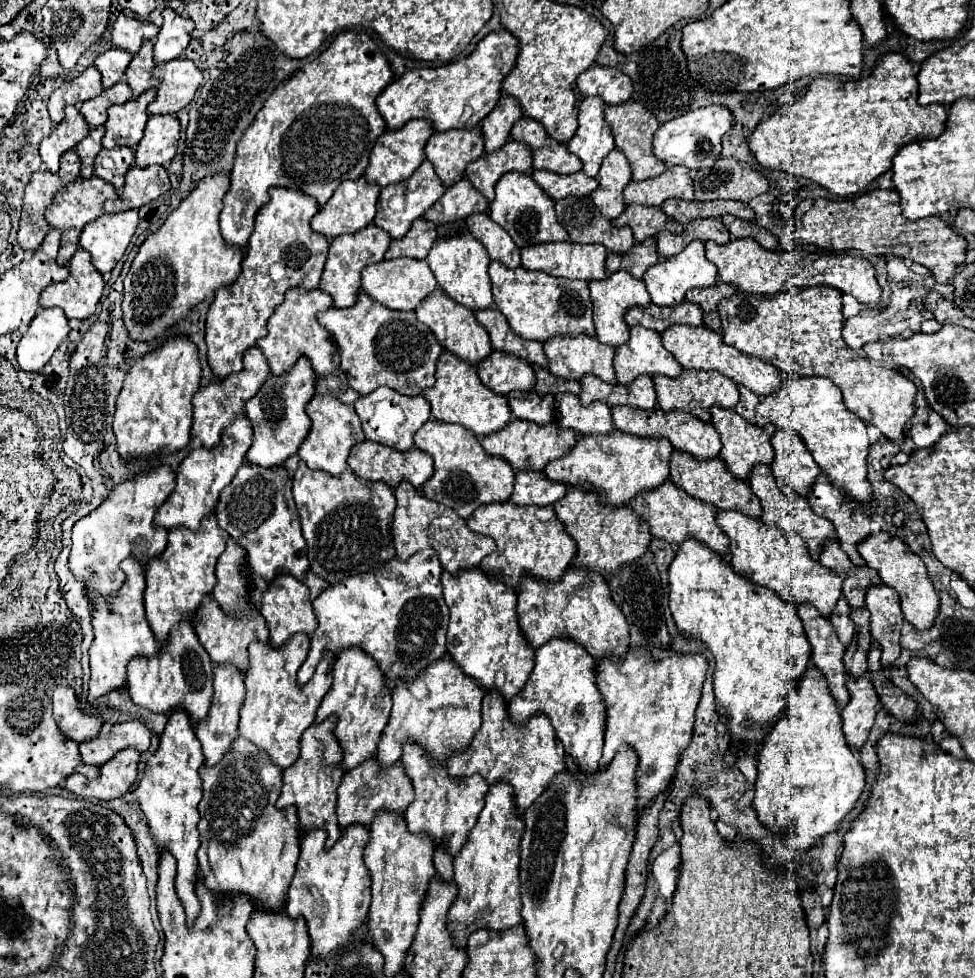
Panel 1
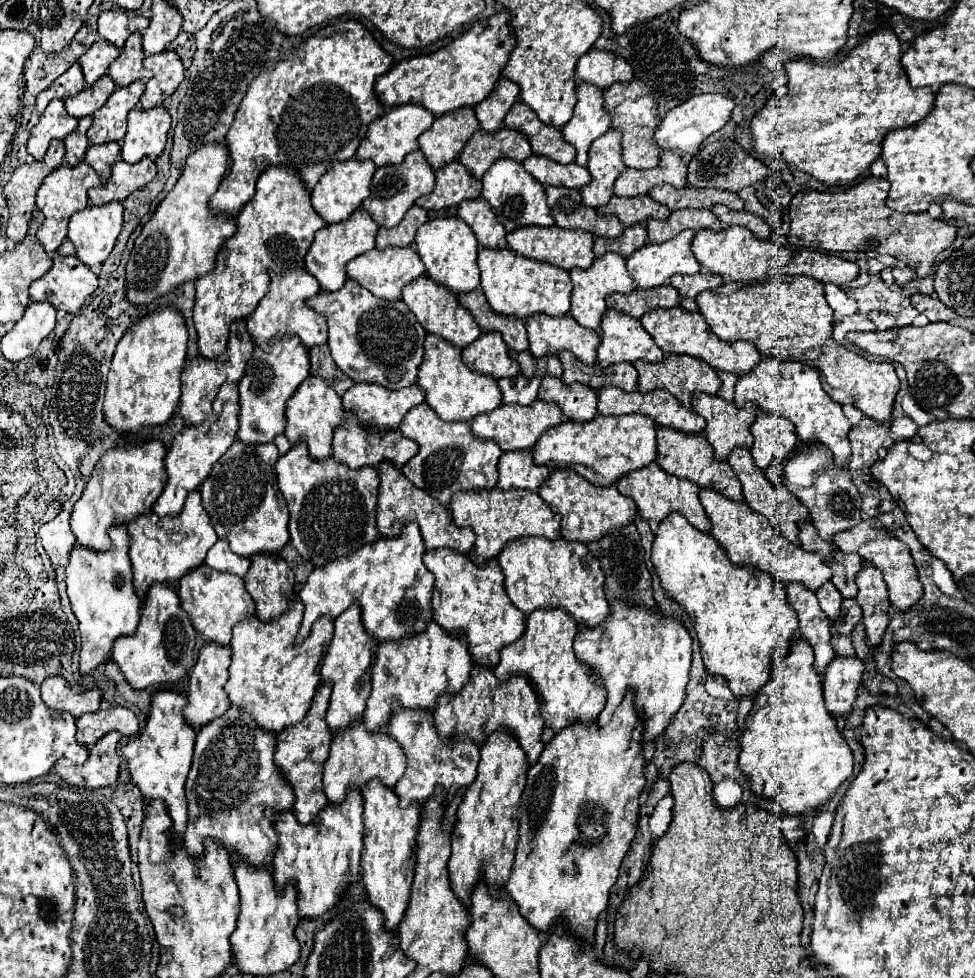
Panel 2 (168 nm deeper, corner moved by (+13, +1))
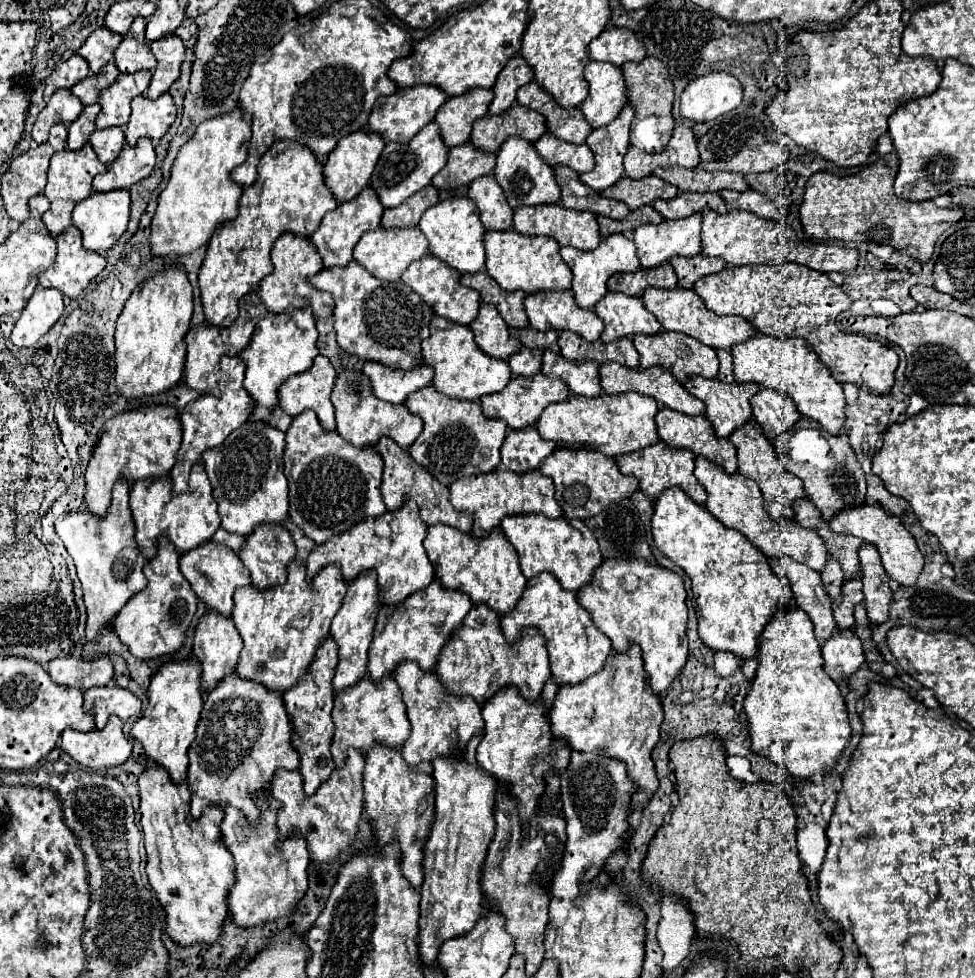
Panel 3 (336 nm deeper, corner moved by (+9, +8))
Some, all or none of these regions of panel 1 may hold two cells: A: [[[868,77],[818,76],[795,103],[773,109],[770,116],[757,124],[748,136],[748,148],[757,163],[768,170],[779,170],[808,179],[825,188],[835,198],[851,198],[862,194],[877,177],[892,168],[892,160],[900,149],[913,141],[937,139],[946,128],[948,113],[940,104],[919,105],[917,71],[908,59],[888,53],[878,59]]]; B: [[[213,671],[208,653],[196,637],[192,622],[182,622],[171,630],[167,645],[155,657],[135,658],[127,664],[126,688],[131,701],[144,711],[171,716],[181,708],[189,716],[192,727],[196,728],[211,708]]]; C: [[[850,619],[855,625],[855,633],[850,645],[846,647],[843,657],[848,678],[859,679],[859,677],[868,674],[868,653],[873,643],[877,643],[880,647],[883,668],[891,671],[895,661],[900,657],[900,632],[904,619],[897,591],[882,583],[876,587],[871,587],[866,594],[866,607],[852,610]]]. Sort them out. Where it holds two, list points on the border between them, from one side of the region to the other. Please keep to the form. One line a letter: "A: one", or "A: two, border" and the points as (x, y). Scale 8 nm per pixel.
A: one
B: one
C: two, border (866, 607), (869, 613), (869, 634), (873, 642)

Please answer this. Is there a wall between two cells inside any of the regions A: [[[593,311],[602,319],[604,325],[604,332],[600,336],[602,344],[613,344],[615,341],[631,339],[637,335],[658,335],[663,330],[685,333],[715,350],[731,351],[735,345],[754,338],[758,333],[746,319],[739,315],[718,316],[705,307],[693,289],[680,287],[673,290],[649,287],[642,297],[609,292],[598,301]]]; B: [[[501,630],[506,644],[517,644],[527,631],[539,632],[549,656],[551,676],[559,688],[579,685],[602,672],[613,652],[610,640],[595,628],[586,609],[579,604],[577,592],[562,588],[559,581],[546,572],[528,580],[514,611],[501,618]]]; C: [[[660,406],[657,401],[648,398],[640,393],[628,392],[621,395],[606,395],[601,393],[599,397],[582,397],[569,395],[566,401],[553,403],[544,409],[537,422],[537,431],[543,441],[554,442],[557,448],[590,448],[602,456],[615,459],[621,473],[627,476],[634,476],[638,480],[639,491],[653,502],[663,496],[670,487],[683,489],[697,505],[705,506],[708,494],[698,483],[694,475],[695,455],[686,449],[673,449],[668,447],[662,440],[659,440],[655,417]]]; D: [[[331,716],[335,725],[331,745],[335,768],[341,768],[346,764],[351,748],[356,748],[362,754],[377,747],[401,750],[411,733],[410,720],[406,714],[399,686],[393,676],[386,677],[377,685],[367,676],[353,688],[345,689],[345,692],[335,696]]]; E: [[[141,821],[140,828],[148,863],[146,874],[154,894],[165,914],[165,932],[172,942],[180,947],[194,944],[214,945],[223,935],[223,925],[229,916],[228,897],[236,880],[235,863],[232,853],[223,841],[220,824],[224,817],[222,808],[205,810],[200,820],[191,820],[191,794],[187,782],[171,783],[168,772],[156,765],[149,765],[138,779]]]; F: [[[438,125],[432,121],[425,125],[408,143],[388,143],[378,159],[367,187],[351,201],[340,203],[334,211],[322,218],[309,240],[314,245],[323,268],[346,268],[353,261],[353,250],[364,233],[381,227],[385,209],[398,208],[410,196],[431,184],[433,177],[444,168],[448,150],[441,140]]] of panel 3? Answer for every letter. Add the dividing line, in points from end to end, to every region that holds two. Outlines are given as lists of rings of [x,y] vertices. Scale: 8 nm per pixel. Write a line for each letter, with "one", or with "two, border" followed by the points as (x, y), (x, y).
A: two, border (641, 297), (643, 306), (653, 314), (661, 329)
B: one
C: two, border (659, 440), (650, 446), (618, 455), (614, 458)
D: one
E: one
F: two, border (370, 184), (379, 202), (385, 208)

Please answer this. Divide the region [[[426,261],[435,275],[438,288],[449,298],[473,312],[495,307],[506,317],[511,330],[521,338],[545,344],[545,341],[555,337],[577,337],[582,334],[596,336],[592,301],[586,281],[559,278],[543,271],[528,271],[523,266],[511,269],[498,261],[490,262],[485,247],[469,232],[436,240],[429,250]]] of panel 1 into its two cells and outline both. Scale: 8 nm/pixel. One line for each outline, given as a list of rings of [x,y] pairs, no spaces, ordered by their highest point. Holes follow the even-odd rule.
[[[469,232],[436,240],[429,250],[426,261],[435,275],[438,288],[453,301],[473,312],[495,307],[488,272],[489,256],[481,242],[472,237]]]
[[[492,261],[488,268],[495,308],[506,317],[511,330],[528,341],[545,341],[555,337],[596,336],[589,286],[586,281],[551,276],[543,271],[505,267]]]

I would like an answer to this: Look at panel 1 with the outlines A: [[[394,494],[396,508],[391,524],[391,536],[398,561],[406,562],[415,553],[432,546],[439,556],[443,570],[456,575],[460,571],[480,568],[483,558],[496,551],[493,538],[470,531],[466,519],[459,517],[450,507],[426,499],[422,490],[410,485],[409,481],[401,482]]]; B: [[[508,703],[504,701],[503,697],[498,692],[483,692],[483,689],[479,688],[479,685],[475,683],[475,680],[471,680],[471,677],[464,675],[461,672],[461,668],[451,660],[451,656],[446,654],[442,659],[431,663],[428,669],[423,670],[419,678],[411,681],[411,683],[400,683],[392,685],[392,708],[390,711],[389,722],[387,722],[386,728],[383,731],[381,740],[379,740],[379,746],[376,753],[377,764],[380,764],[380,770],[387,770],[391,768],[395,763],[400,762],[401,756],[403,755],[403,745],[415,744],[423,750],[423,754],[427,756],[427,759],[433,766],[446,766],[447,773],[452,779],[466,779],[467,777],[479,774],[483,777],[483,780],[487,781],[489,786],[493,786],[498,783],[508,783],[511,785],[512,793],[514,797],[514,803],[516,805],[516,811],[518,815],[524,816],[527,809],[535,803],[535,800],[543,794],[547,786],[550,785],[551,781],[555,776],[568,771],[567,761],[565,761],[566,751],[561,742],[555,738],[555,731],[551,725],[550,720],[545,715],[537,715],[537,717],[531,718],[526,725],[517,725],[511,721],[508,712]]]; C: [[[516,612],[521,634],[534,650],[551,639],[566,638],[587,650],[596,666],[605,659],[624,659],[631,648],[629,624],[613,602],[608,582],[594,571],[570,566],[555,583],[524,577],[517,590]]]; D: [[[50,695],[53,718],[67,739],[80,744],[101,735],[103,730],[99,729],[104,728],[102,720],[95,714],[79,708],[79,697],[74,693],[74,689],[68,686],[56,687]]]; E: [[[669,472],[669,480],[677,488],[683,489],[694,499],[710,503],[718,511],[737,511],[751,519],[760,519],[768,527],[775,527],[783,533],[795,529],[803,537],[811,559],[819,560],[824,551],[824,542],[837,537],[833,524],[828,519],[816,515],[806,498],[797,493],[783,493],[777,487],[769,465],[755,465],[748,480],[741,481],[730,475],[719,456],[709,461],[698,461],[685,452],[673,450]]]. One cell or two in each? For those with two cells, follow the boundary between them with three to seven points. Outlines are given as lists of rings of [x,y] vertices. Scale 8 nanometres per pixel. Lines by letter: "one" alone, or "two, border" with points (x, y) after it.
A: one
B: two, border (485, 692), (481, 700), (480, 726), (466, 748), (452, 755), (446, 761), (446, 766)
C: one
D: one
E: two, border (748, 480), (748, 485), (758, 499), (762, 509), (760, 518)

